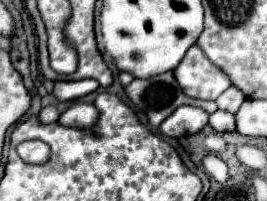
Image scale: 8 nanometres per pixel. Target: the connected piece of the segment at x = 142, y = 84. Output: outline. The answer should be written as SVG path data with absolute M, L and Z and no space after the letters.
M164 72L152 78L136 78L126 86L126 94L134 106L146 112L152 128L158 128L182 104L200 106L208 114L218 110L216 102L212 100L198 100L186 96L178 88L174 72Z

